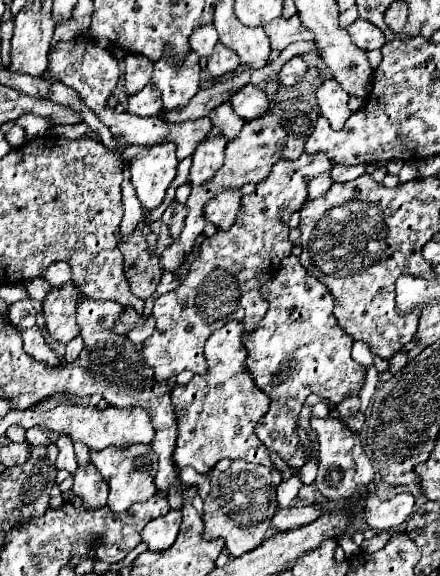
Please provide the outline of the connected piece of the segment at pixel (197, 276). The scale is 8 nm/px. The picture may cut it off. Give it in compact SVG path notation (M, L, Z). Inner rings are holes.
M305 153L295 159L281 159L273 165L267 179L257 183L251 195L243 195L237 221L229 231L219 231L207 237L199 255L191 261L189 273L183 277L177 289L157 297L153 317L157 321L155 333L143 341L141 355L153 369L155 381L167 381L177 373L189 369L194 374L207 372L203 345L209 335L225 325L225 321L237 319L247 325L247 331L263 319L267 303L261 297L261 287L269 277L277 275L283 257L291 255L293 243L289 241L289 217L301 209L307 201L307 183L331 171L333 163L325 153Z

